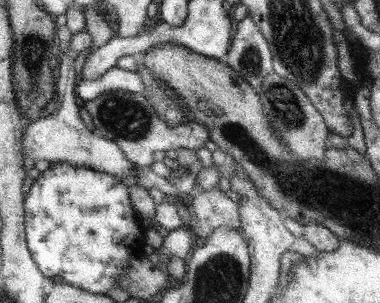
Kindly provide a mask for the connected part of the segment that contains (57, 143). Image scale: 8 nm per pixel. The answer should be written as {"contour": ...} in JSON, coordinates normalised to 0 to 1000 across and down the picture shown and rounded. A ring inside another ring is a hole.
{"contour":[[[226,92],[187,112],[174,182],[161,178],[153,261],[147,261],[145,363],[126,383],[95,389],[63,419],[61,479],[55,508],[61,525],[76,518],[92,535],[118,525],[137,535],[174,535],[195,551],[229,551],[284,578],[305,578],[311,591],[332,594],[350,578],[358,548],[332,518],[329,505],[295,462],[258,452],[232,429],[205,383],[205,347],[195,333],[195,297],[205,277],[208,251],[195,231],[195,195],[205,175],[242,158],[239,122]]]}

